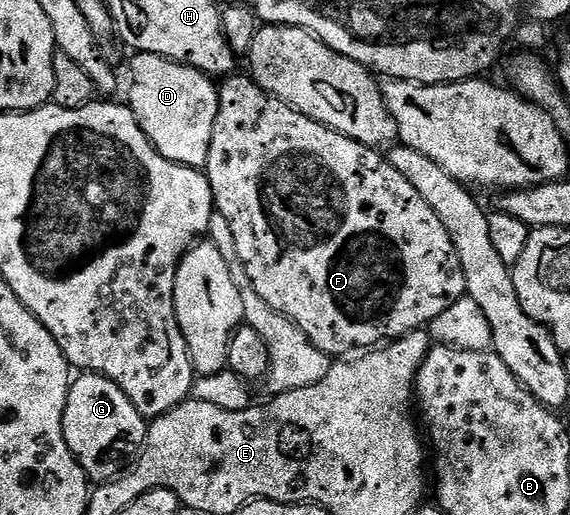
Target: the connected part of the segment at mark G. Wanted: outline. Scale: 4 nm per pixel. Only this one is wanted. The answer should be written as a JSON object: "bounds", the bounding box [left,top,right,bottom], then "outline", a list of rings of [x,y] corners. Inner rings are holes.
{"bounds":[63,371,148,482],"outline":[[[83,371],[72,380],[71,388],[67,391],[63,434],[69,451],[73,451],[73,455],[81,463],[81,467],[92,482],[107,481],[110,477],[117,476],[119,472],[122,474],[123,464],[127,460],[130,462],[142,450],[143,443],[147,440],[148,428],[148,422],[139,414],[137,407],[133,407],[125,391],[121,391],[121,387],[117,387],[117,383],[113,383],[105,375]]]}

